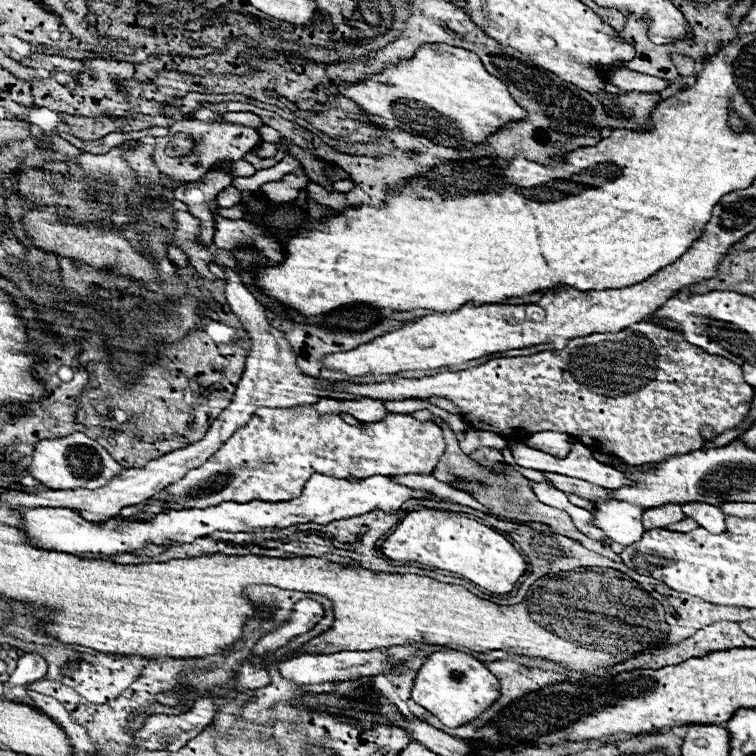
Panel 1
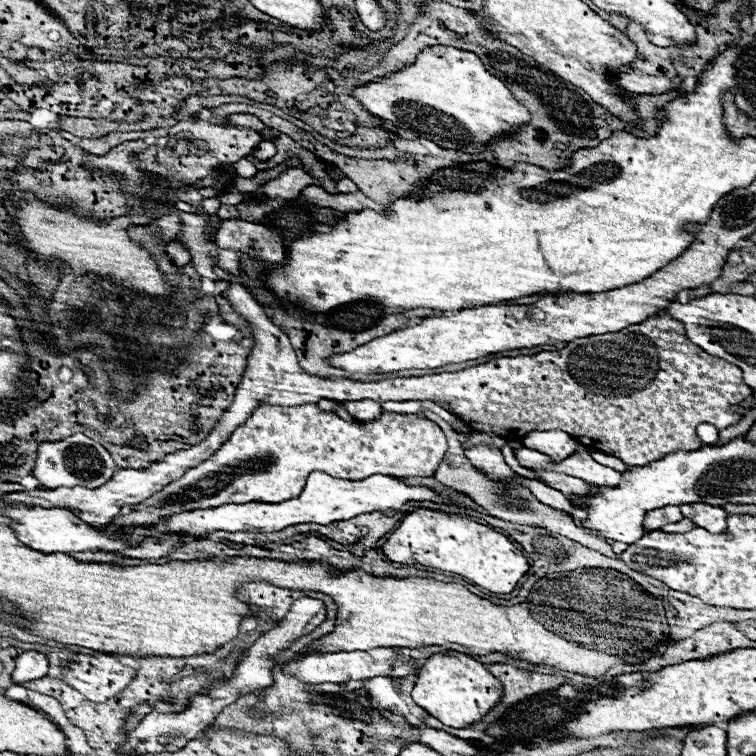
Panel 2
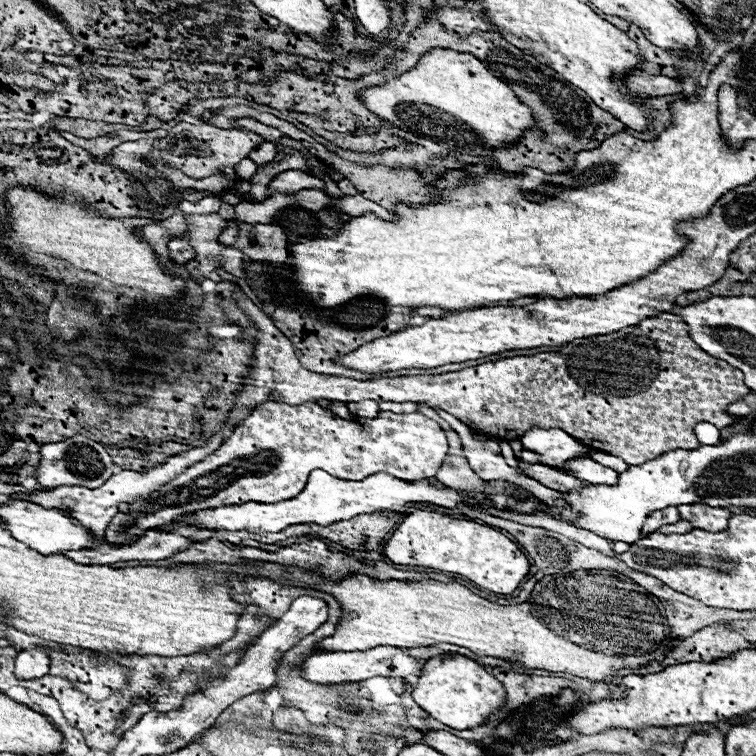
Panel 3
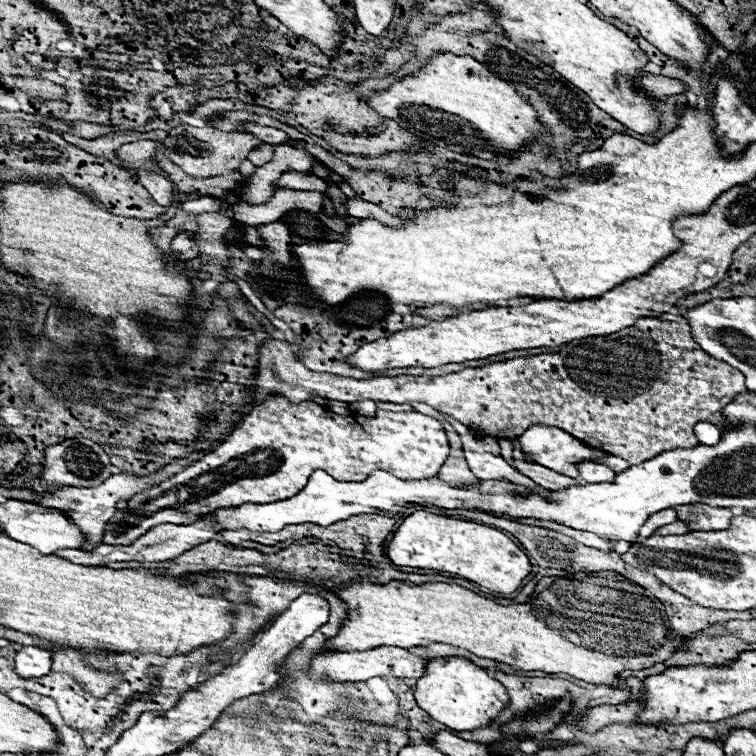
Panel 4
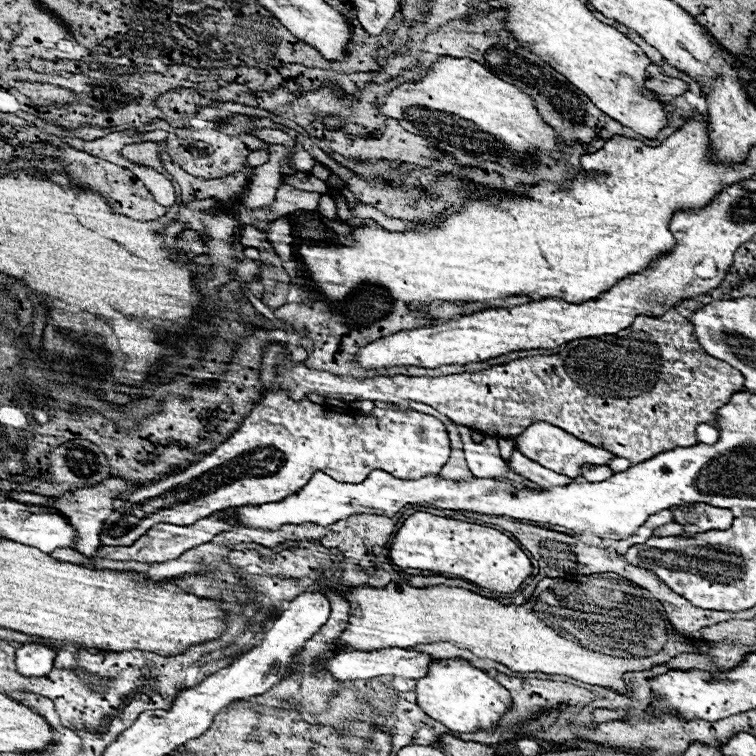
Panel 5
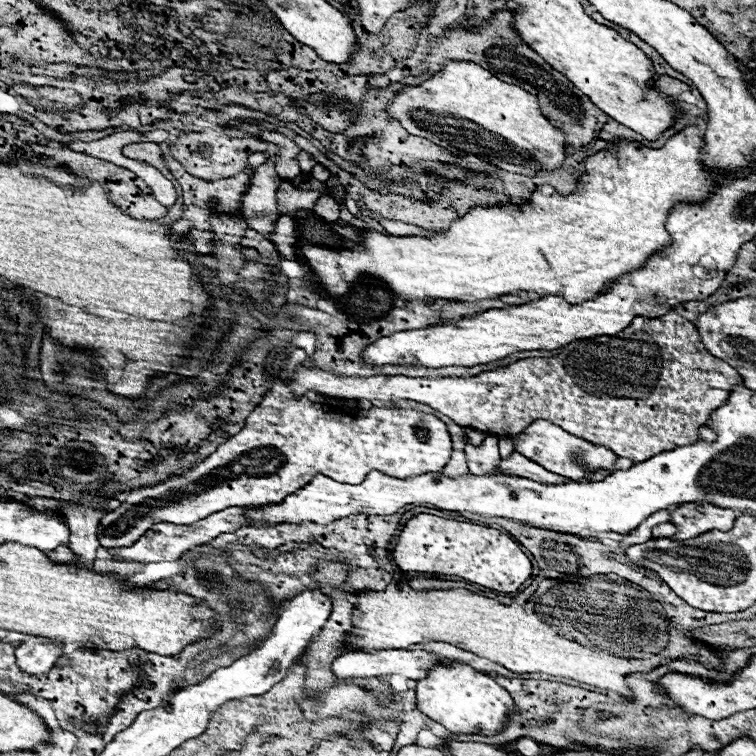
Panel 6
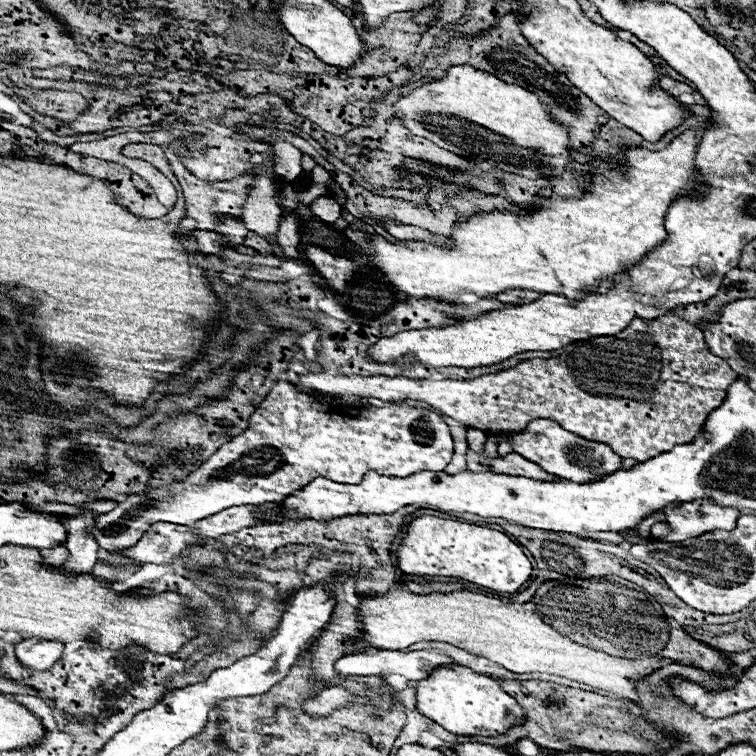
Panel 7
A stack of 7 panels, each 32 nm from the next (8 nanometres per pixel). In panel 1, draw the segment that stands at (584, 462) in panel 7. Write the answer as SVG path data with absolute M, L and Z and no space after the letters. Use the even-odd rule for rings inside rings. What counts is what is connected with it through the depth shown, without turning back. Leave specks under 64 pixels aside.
M532 432L524 442L526 446L544 450L546 454L552 454L554 458L566 458L574 444L572 438L564 432Z

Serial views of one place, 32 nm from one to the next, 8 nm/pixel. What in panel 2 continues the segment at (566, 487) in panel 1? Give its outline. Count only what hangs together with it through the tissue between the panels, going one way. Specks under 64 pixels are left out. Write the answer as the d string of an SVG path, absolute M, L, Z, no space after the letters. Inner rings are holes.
M530 468L538 478L540 482L544 482L546 486L552 486L554 490L560 490L562 494L570 496L570 494L580 494L584 496L592 486L586 484L584 480L580 478L574 478L574 476L568 476L568 474L560 474L560 472L554 472L554 470L544 470L544 468Z

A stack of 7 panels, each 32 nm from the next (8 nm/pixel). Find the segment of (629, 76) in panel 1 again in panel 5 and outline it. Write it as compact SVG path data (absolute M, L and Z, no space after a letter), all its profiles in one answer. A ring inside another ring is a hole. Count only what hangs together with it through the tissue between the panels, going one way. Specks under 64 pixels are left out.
M656 76L656 78L648 78L646 80L648 88L652 88L652 92L658 92L660 96L666 96L666 98L674 98L674 96L680 96L688 90L688 84L678 80L678 78L670 78L670 76Z

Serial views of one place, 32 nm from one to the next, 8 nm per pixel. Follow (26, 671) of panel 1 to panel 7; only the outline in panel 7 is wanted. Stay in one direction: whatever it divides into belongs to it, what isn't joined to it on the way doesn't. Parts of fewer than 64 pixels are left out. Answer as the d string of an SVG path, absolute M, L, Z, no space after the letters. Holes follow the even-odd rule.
M30 638L16 644L18 660L32 670L48 670L48 666L52 666L62 652L64 652L64 642L58 640L40 642L36 638Z

